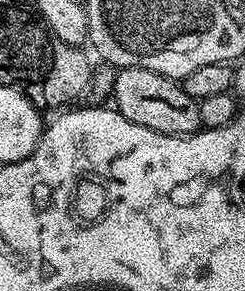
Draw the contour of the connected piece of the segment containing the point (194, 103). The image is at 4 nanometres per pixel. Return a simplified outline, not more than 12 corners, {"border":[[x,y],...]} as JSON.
{"border":[[121,67],[119,114],[152,132],[203,129],[199,99],[151,70]]}

